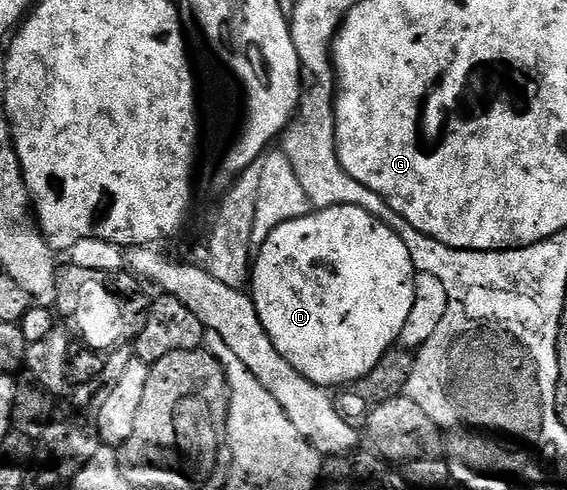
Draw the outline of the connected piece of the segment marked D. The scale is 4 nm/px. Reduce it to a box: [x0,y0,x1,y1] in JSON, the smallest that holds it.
[250,206,414,388]

